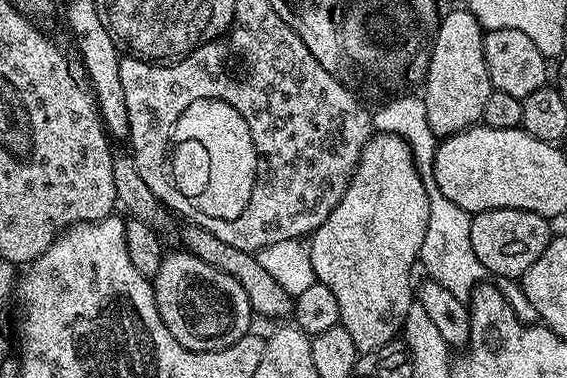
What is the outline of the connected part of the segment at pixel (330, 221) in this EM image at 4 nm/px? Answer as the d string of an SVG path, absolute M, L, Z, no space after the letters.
M375 132L373 136L371 136L370 141L362 148L358 165L354 168L354 174L352 174L349 181L346 182L346 190L340 199L340 203L336 203L332 215L328 215L328 219L324 219L324 223L320 223L320 227L314 230L308 241L315 278L317 278L324 287L328 287L328 291L332 291L332 295L336 295L336 303L340 307L340 324L348 331L348 335L352 335L352 343L356 343L359 354L376 351L376 347L389 345L399 336L410 306L415 304L416 301L416 285L415 282L410 282L410 272L413 271L414 265L416 269L420 243L424 243L424 231L427 227L428 195L424 191L424 183L416 171L414 156L408 147L408 143L404 143L404 139L400 139L391 133Z

